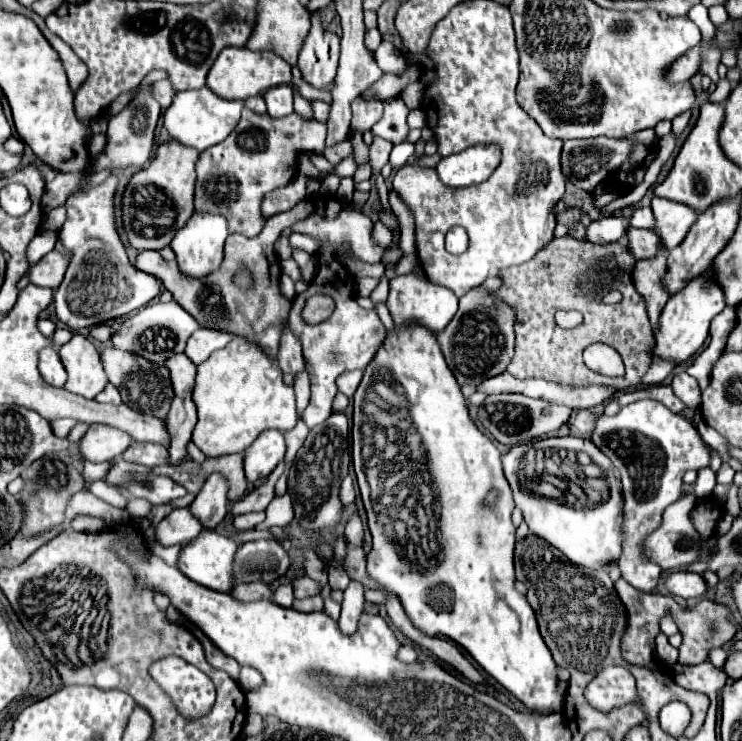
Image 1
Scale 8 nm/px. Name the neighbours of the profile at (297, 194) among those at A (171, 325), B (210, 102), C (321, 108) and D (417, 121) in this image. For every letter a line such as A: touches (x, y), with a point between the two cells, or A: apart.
A: apart
B: apart
C: apart
D: apart

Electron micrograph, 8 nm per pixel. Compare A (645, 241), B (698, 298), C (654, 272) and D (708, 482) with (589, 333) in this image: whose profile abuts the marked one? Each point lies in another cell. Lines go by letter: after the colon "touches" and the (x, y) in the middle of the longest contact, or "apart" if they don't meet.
A: touches (629, 249)
B: touches (652, 345)
C: touches (641, 296)
D: apart

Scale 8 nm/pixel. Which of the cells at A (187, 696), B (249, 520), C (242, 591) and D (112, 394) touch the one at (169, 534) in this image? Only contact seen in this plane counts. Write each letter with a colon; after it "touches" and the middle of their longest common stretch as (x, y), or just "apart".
A: apart
B: apart
C: apart
D: apart

